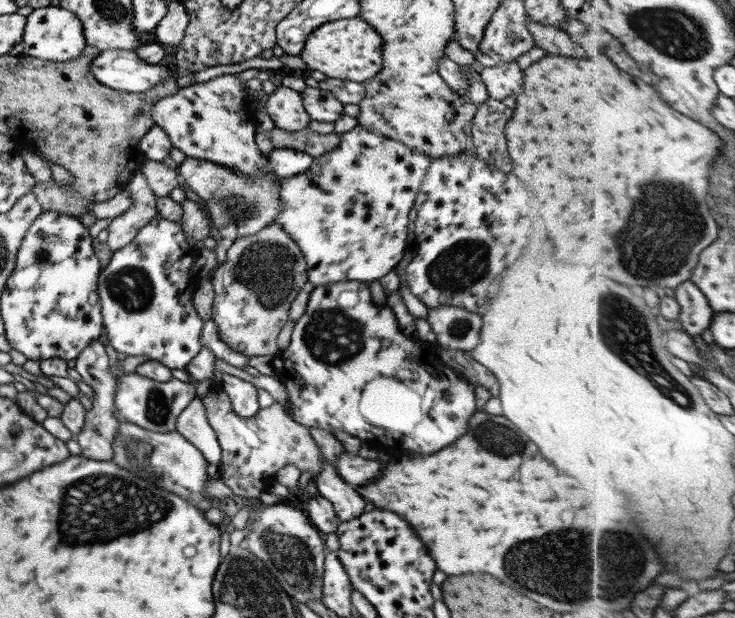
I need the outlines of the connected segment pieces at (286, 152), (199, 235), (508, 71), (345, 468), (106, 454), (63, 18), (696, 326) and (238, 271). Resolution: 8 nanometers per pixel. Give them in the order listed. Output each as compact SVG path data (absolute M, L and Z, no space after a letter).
M279 148L268 153L266 161L273 175L277 178L286 178L307 170L311 165L312 157L294 149Z
M185 199L181 202L180 227L185 234L187 244L192 247L200 247L202 240L209 236L209 230L212 224L206 219L201 206L195 201Z
M513 60L485 67L479 76L487 88L488 97L493 100L501 101L521 92L523 74Z
M341 451L335 461L336 473L342 480L352 486L363 485L369 481L375 481L379 470L383 468L383 464L379 464L379 460L363 460L355 453L349 451Z
M93 340L89 346L79 351L79 354L75 356L73 368L79 374L80 380L93 390L93 397L90 400L91 409L84 414L84 424L81 432L79 434L71 433L71 439L77 441L81 449L80 454L83 457L91 460L111 461L111 458L113 458L113 440L117 436L117 428L123 421L121 418L113 417L113 410L115 410L113 394L115 394L115 384L117 384L118 376L109 369L105 348L97 340Z
M49 4L45 7L32 9L25 16L25 20L22 45L23 52L26 52L29 56L61 63L81 55L86 42L80 20L73 13L57 5Z
M686 280L676 289L675 298L681 307L681 314L677 319L686 333L699 336L710 328L714 308L709 306L709 300L699 286Z
M269 224L255 234L226 243L225 260L210 276L214 292L212 319L219 338L237 355L277 356L277 334L287 323L287 310L293 298L306 282L302 252L281 226Z

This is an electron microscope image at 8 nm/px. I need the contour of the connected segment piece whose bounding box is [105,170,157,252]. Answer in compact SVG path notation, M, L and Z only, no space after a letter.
M137 170L128 181L126 189L131 205L122 214L109 220L105 244L111 252L127 246L137 231L156 216L156 196L147 187L145 178Z

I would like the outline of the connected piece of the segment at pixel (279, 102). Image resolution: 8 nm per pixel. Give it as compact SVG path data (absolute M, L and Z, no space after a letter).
M284 86L276 87L265 100L264 110L273 126L284 131L297 131L311 122L305 112L299 92Z

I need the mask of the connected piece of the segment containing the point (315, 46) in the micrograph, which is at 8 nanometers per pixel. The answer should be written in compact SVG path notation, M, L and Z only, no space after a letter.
M359 17L333 20L317 26L305 38L299 57L307 68L317 70L329 78L349 79L362 83L373 78L381 70L381 38L370 24Z

